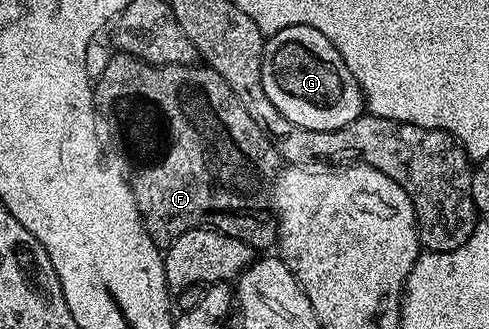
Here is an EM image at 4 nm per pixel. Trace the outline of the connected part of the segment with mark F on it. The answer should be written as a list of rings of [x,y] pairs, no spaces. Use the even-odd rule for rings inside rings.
[[[116,52],[109,57],[106,72],[102,72],[102,76],[95,83],[94,94],[98,99],[98,110],[103,121],[105,118],[116,129],[117,136],[128,145],[128,154],[132,157],[132,174],[130,173],[132,195],[136,201],[140,219],[144,221],[144,227],[157,246],[166,248],[171,242],[178,240],[178,236],[182,236],[186,232],[211,226],[220,229],[226,236],[234,236],[238,240],[242,240],[256,252],[268,252],[271,251],[268,250],[271,246],[273,249],[277,245],[278,222],[270,207],[272,206],[272,188],[277,174],[282,169],[282,159],[272,141],[266,136],[266,132],[262,132],[258,128],[258,124],[254,124],[252,117],[246,113],[246,108],[242,108],[242,104],[238,104],[238,96],[234,96],[234,92],[230,92],[230,84],[226,84],[226,80],[222,80],[222,76],[218,76],[218,72],[214,72],[206,64],[155,66],[149,62],[143,62],[132,54]]]

